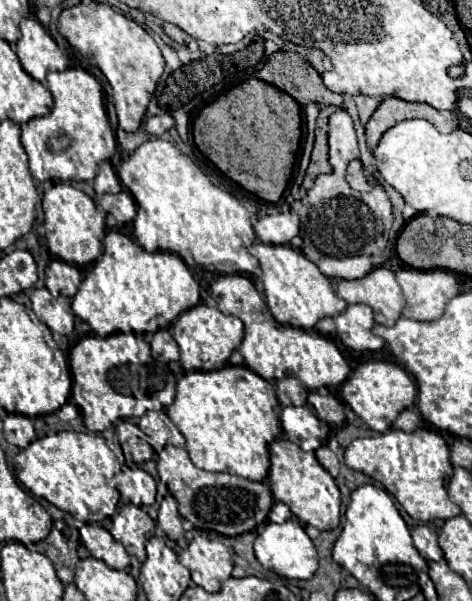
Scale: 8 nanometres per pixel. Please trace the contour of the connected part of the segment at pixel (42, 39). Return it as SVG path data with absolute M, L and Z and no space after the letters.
M24 18L24 22L20 22L20 32L22 32L22 36L20 36L18 44L16 44L16 54L18 54L18 58L20 58L22 68L24 68L32 78L36 78L38 82L44 82L48 72L67 69L67 55L59 48L58 44L52 40L52 36L42 28L42 24L40 24L38 20Z

